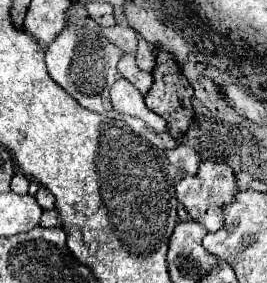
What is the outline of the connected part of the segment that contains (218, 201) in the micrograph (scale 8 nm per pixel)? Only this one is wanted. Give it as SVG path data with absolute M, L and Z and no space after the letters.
M202 159L196 175L188 175L184 171L176 171L174 189L176 189L178 201L184 203L188 215L194 221L200 221L208 231L218 231L224 225L222 207L230 205L236 199L236 193L238 193L238 185L236 185L232 167L222 163L222 161L214 161L214 159Z

